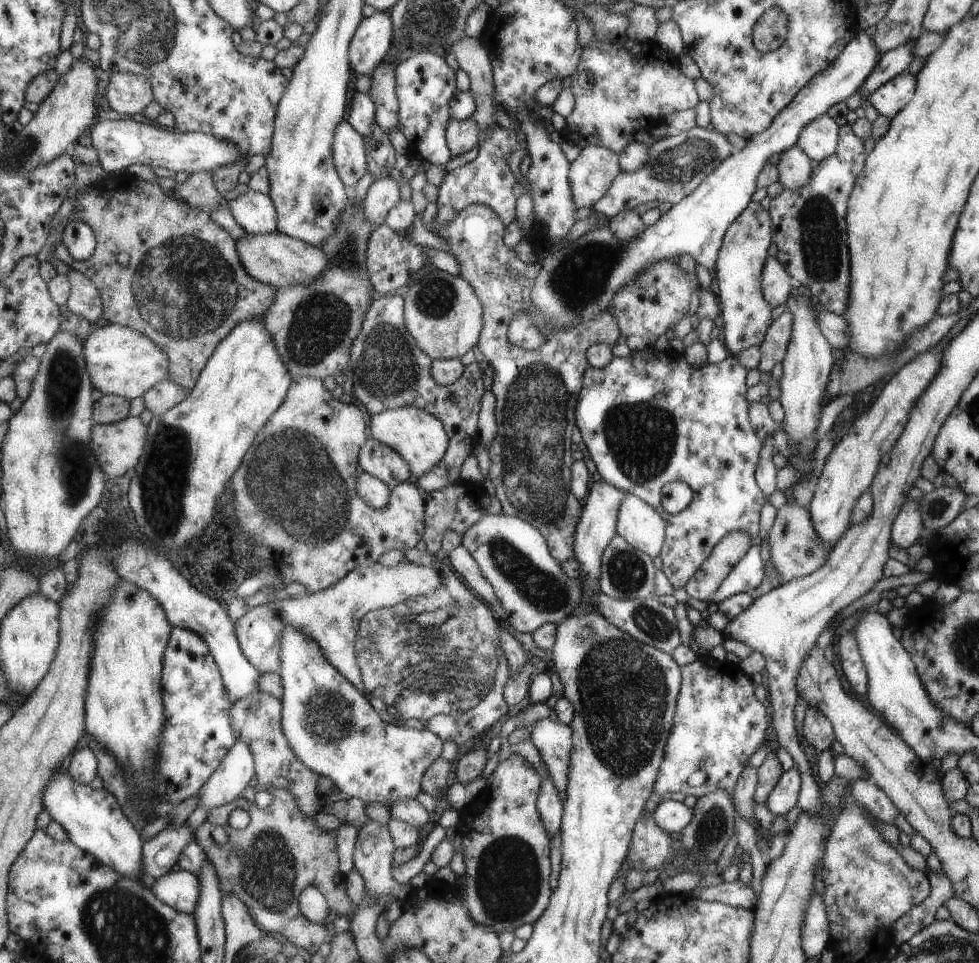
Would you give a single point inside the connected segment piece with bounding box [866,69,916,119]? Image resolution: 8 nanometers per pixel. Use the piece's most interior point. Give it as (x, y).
(891, 98)

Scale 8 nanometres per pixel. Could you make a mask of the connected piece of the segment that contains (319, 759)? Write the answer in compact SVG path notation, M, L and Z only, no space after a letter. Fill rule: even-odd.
M295 626L285 630L281 644L284 661L278 674L285 684L282 700L284 730L305 766L319 775L331 778L345 798L359 798L365 805L380 803L389 810L395 802L401 802L401 798L416 798L424 790L422 781L425 772L441 758L444 741L428 729L419 731L387 724L377 710L373 711L369 698L325 658L319 644L309 640Z

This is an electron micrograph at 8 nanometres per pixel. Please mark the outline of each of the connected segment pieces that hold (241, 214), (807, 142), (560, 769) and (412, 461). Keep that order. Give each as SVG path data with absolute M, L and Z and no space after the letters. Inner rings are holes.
M250 189L230 202L233 216L249 234L265 235L279 232L279 214L273 198Z
M824 113L813 118L799 134L796 146L809 156L813 164L824 161L836 152L840 142L840 128Z
M551 718L538 720L530 733L530 740L541 752L541 757L560 792L567 791L567 782L569 782L571 738L571 728Z
M398 407L385 410L372 417L370 425L374 439L392 447L412 468L412 474L418 479L429 474L441 464L449 448L450 439L444 423L427 410L413 407Z

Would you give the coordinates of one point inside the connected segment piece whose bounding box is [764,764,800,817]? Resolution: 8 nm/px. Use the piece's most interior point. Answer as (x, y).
(783, 797)

